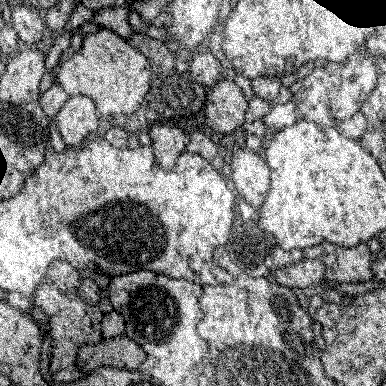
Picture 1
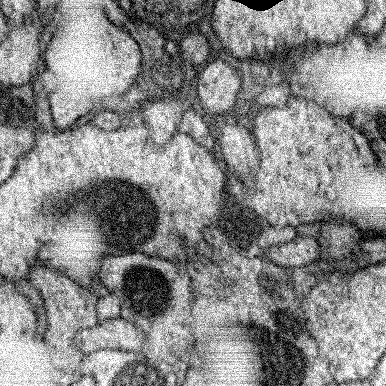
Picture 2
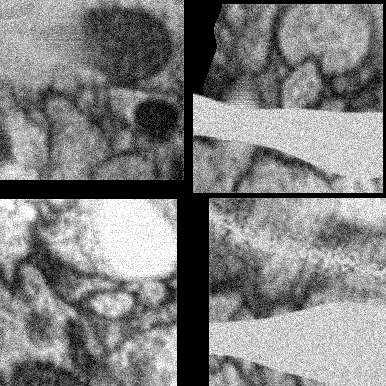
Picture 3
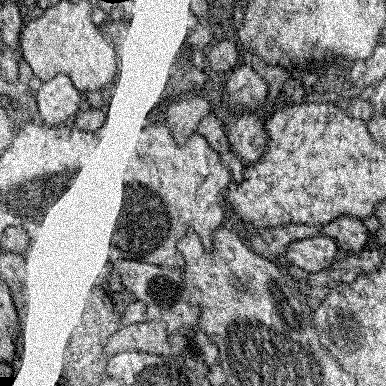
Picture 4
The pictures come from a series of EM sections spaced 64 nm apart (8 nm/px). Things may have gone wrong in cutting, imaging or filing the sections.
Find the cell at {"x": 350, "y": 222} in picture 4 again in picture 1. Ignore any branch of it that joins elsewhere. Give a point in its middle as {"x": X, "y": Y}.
{"x": 343, "y": 265}

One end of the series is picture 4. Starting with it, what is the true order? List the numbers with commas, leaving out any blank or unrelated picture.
4, 3, 2, 1

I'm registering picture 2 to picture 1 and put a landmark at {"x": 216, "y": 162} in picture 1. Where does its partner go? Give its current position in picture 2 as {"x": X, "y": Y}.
{"x": 207, "y": 143}

